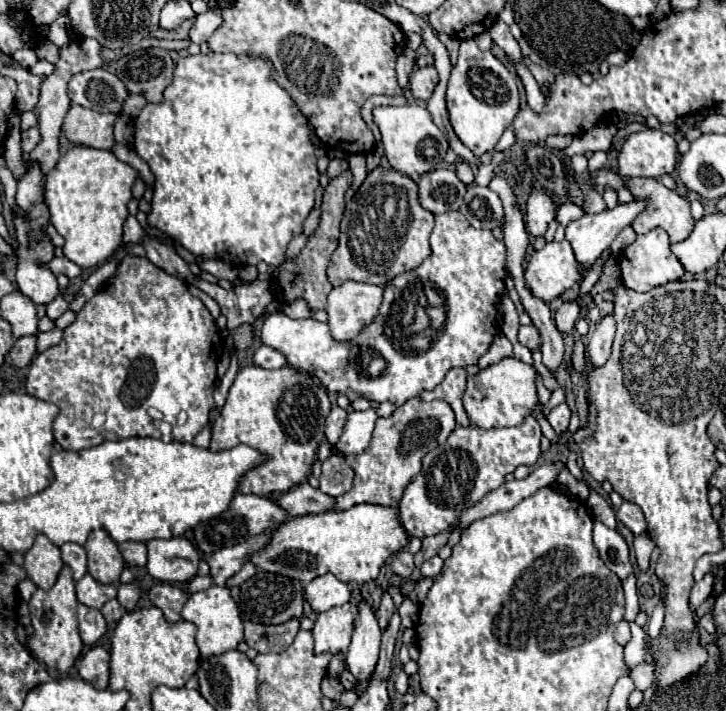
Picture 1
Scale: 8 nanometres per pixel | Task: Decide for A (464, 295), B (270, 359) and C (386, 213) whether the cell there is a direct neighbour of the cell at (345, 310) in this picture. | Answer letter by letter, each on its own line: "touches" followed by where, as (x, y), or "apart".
A: touches (369, 322)
B: apart
C: touches (360, 282)

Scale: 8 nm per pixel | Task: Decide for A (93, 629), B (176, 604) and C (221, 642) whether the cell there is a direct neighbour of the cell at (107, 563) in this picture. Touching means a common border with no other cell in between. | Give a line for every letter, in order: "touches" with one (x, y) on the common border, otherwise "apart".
A: apart
B: apart
C: apart

